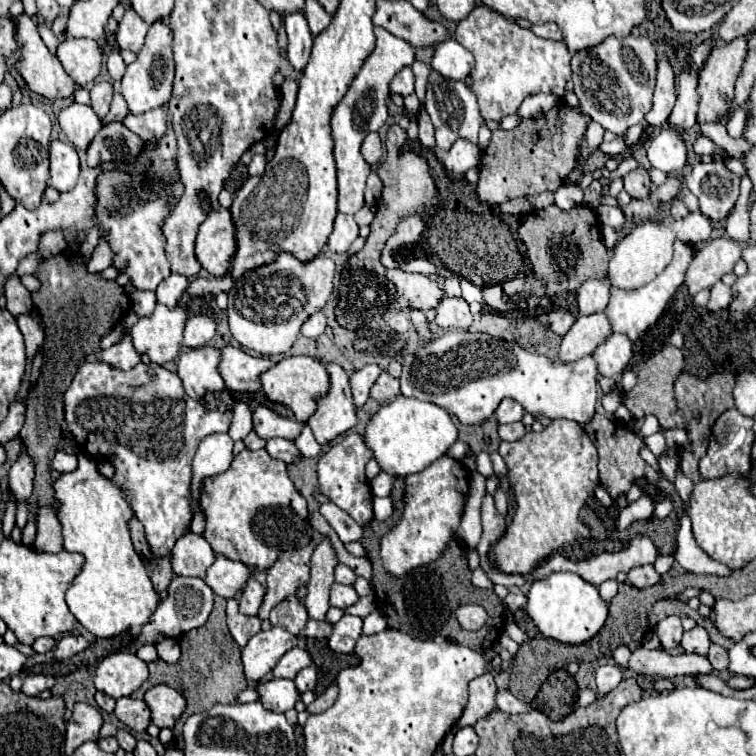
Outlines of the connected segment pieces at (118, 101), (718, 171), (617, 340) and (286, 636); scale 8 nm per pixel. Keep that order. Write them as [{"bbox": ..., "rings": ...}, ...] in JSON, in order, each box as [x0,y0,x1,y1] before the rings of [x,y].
[{"bbox":[103,93,127,123],"rings":[[[115,93],[113,97],[113,103],[111,103],[111,109],[107,113],[107,117],[103,119],[103,123],[113,123],[113,121],[123,121],[127,115],[127,105],[123,103],[123,97],[119,93]]]},{"bbox":[685,163,739,221],"rings":[[[697,163],[685,177],[685,187],[699,199],[699,209],[711,221],[723,221],[739,197],[739,177],[725,163]]]},{"bbox":[595,333,633,377],"rings":[[[611,333],[605,343],[595,349],[595,361],[599,365],[599,373],[605,377],[617,377],[627,367],[633,357],[631,341],[623,333]]]},{"bbox":[243,627,297,681],"rings":[[[271,627],[269,631],[257,633],[249,639],[247,647],[243,649],[245,677],[249,681],[259,681],[297,643],[297,637],[285,631],[283,627]]]}]

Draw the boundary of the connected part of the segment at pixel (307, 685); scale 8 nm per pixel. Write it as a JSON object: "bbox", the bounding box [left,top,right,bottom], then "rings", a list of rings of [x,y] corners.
{"bbox":[295,665,317,693],"rings":[[[309,665],[303,671],[299,671],[299,675],[295,677],[295,683],[297,683],[299,693],[315,689],[315,685],[317,685],[317,669],[315,669],[315,665]]]}

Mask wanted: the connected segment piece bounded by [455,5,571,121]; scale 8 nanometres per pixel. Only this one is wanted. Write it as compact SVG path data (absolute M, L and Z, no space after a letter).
M485 5L475 7L467 19L459 21L455 39L475 55L471 89L477 95L483 119L501 121L505 115L515 115L521 101L533 93L565 95L565 83L571 79L571 51L563 43L539 39L531 29L521 29Z

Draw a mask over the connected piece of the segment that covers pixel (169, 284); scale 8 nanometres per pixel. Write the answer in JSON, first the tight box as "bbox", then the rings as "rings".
{"bbox":[157,273,189,303],"rings":[[[171,273],[159,287],[157,287],[157,301],[159,303],[177,303],[187,287],[189,279],[179,273]]]}

